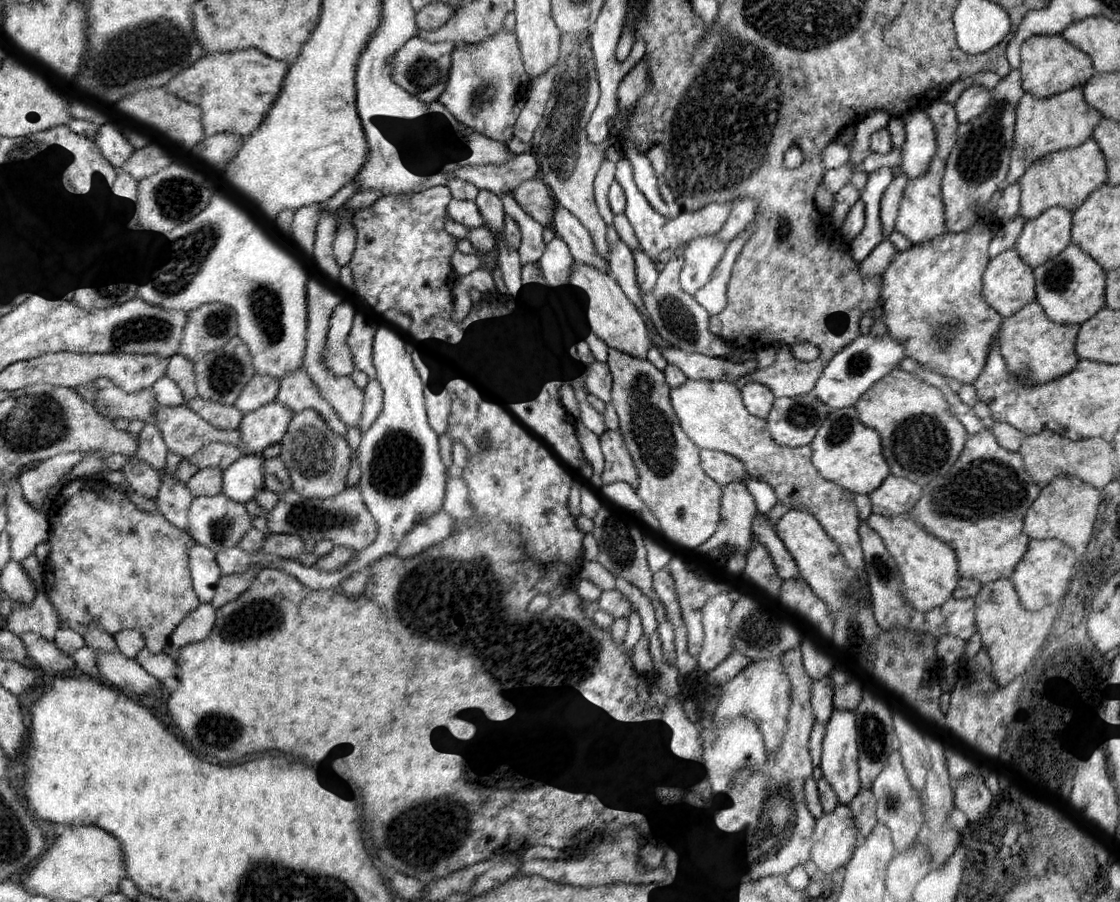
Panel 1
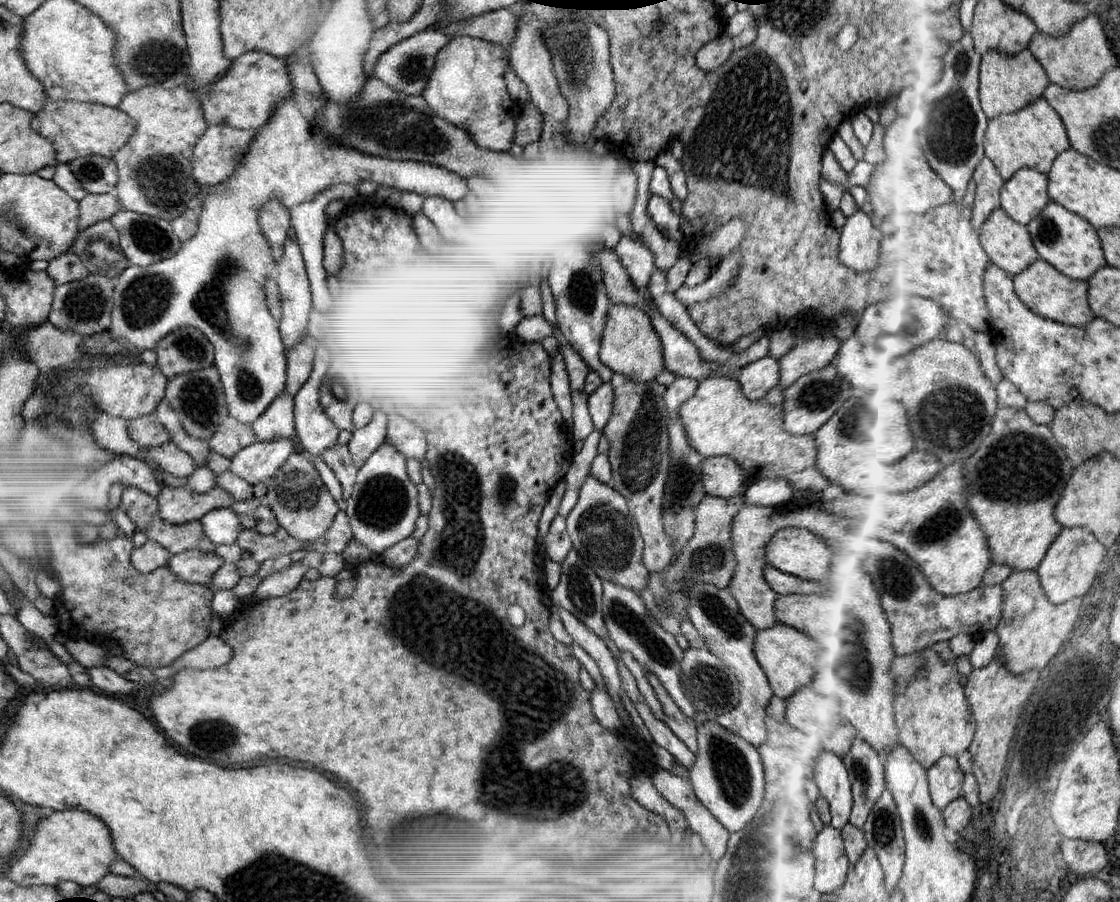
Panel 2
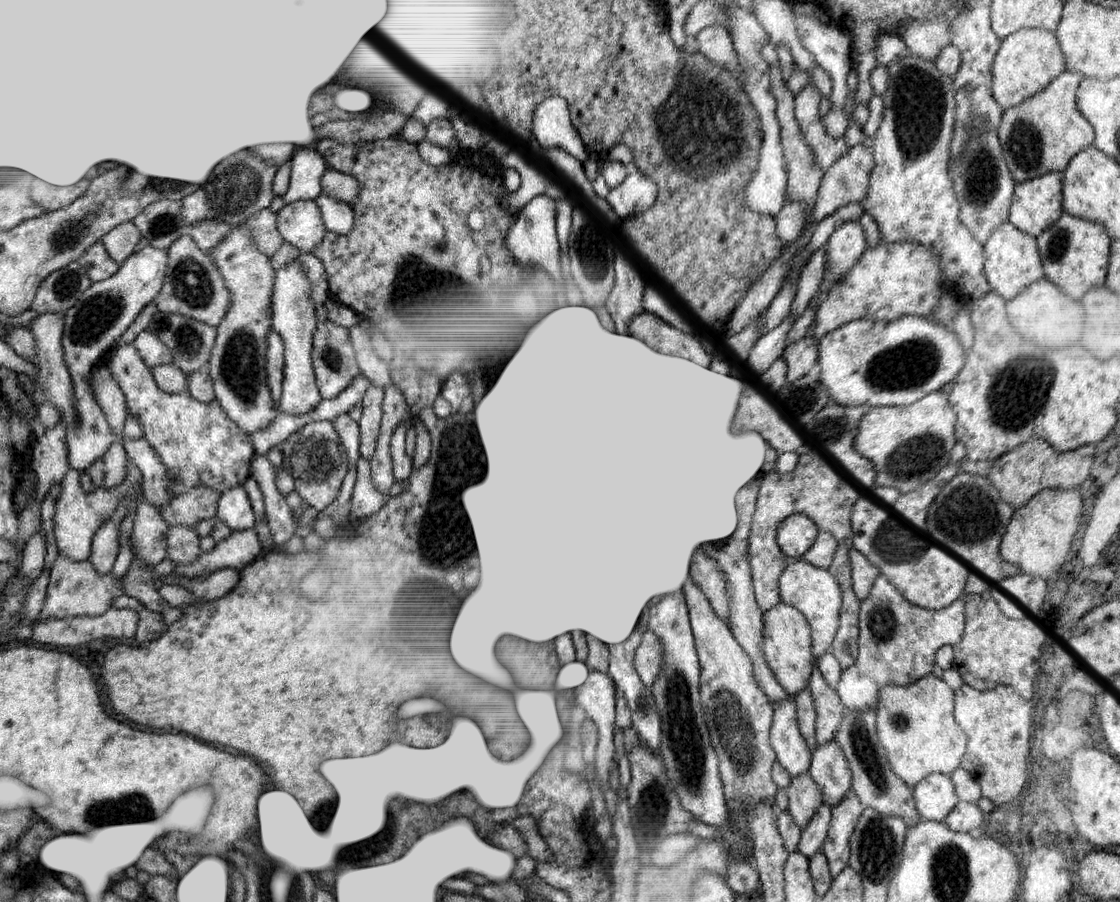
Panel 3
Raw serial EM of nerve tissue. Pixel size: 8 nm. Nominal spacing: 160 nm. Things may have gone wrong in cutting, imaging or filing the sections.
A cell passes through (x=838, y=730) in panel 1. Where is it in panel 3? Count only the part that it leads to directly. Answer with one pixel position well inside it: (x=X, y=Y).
(x=812, y=839)

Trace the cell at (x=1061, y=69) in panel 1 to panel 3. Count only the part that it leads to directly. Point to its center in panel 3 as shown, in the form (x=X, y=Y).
(x=1017, y=4)

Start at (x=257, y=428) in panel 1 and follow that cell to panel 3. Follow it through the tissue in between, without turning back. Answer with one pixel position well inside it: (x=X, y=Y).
(x=295, y=318)

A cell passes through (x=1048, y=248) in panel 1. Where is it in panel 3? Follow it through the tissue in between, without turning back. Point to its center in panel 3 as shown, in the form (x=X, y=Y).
(x=1037, y=203)

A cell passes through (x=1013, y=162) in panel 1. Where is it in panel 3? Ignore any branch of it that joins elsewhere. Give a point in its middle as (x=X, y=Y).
(x=1030, y=59)

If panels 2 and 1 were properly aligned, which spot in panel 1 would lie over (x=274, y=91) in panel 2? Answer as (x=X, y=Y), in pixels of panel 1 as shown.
(x=293, y=89)

